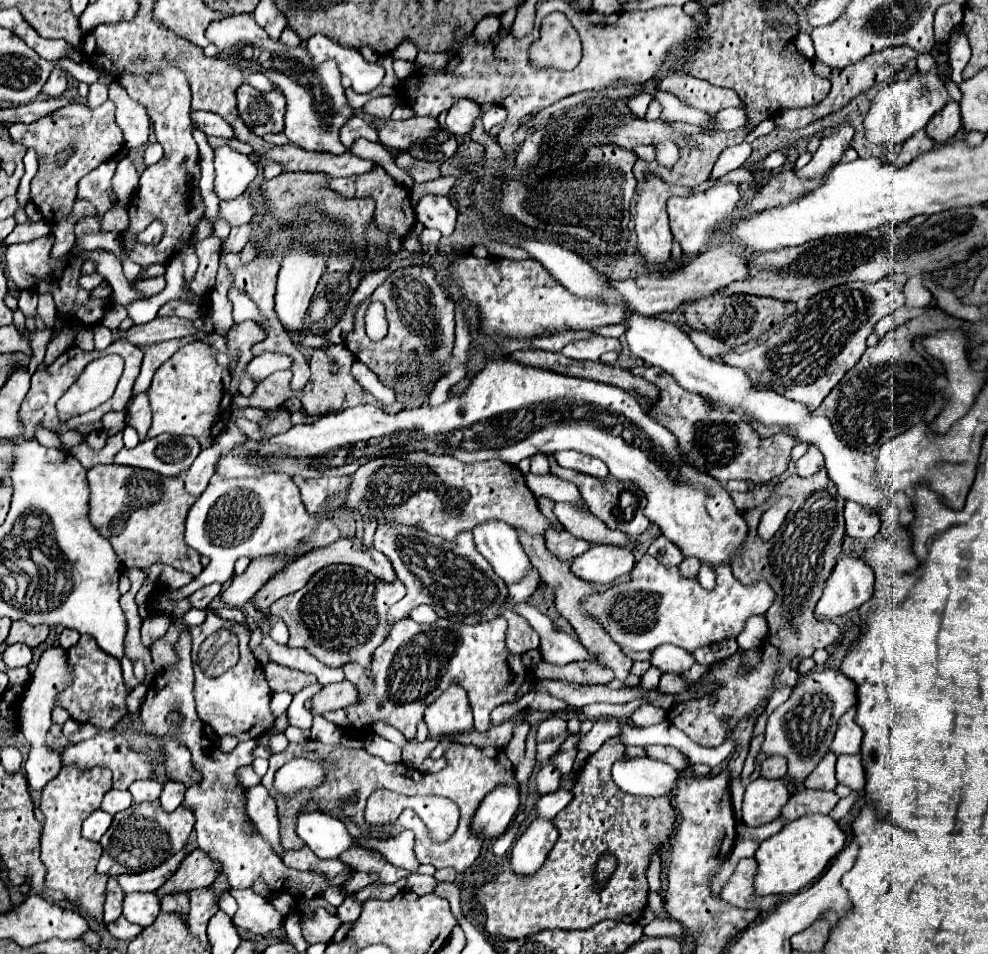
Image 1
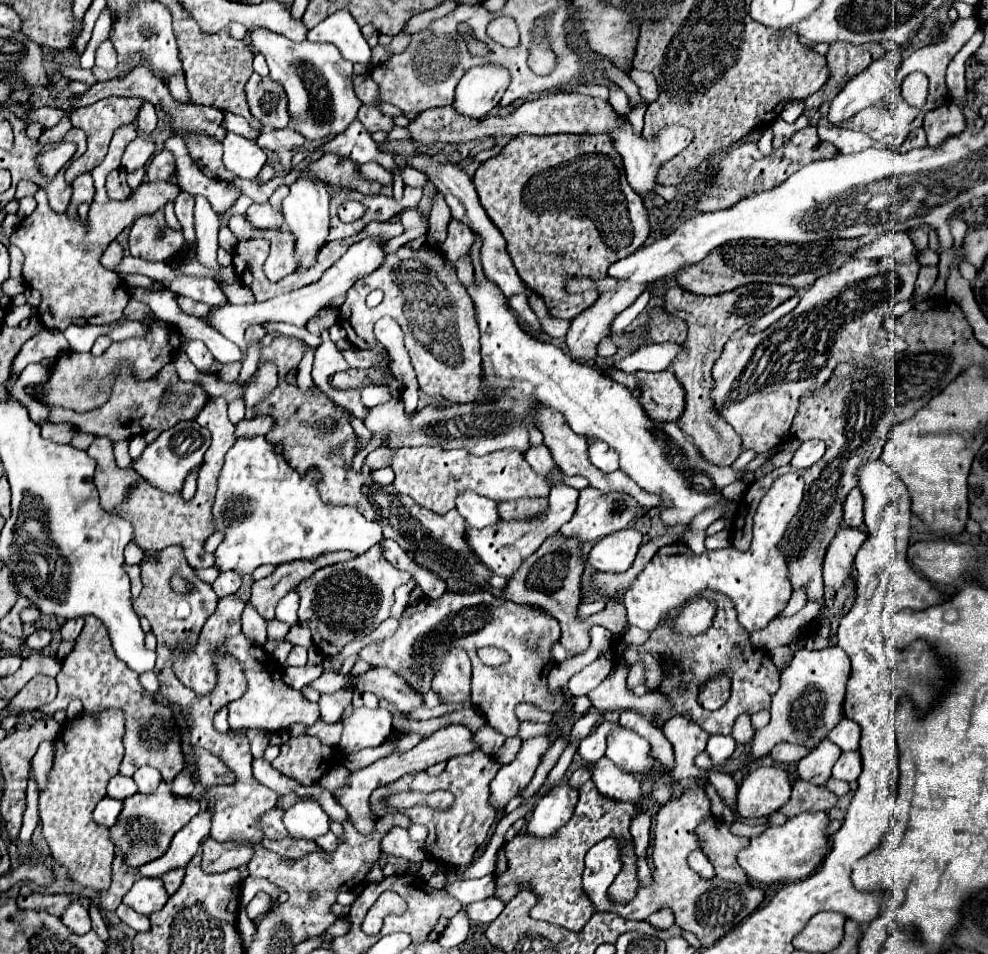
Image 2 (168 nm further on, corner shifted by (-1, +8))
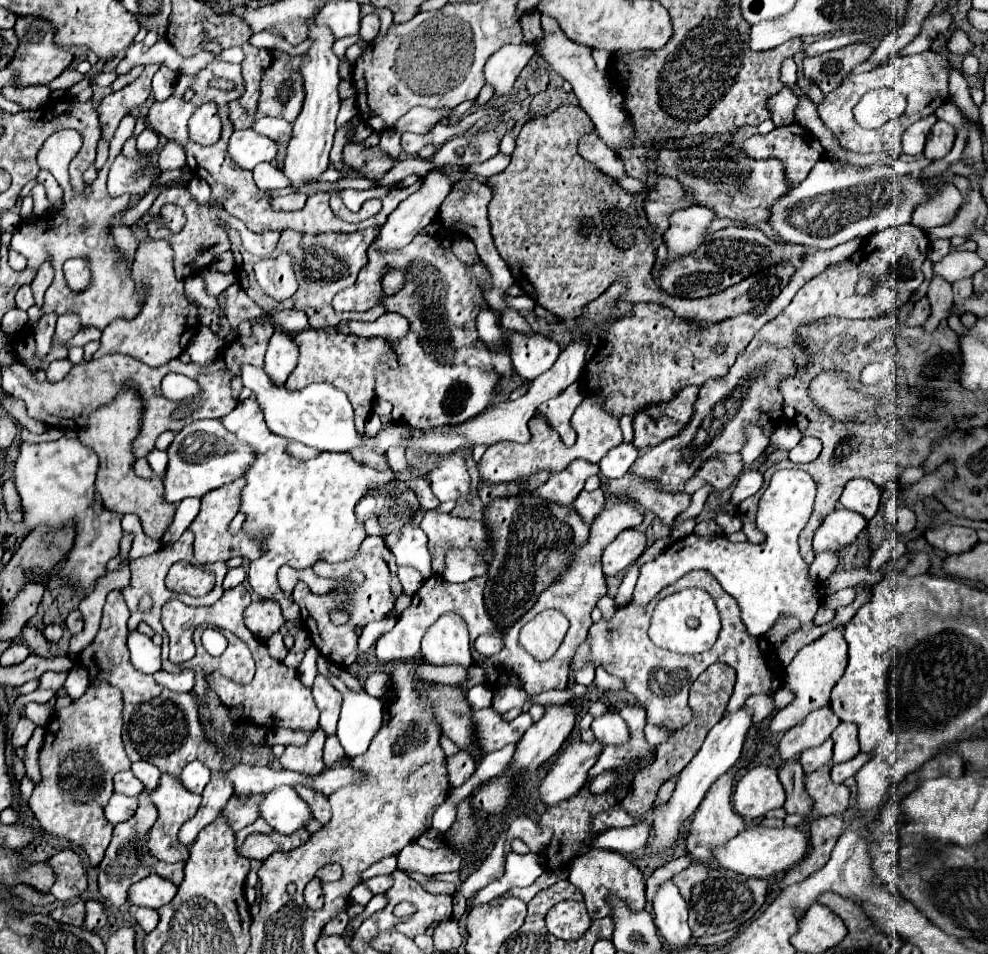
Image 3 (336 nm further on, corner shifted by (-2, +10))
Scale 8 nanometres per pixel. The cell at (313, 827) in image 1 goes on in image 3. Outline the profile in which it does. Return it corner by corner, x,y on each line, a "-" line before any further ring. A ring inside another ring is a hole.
280,786
268,792
260,802
258,812
260,818
280,834
290,834
312,818
310,806
290,786

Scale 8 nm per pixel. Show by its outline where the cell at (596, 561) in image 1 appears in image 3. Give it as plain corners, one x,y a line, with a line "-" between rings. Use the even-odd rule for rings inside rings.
640,530
620,532
602,552
602,572
604,576
616,576
632,562
636,562
646,550
646,536

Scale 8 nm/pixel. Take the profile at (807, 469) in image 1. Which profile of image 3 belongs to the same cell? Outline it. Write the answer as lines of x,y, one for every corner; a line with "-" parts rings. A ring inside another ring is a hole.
802,438
798,446
790,450
790,460
794,464
806,464
818,458
818,452
822,450
822,444
816,438

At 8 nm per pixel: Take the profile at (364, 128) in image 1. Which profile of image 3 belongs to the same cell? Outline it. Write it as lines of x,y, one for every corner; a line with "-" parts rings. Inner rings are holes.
412,108
406,116
402,116
402,120
398,120
398,124
394,126
394,130
398,132
414,132
414,134
428,134
442,118
446,118
452,112
452,108

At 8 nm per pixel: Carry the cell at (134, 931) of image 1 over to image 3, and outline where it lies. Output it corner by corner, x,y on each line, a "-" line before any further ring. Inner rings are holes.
132,906
132,908
130,908
130,914
132,914
132,918
134,918
146,932
152,932
152,930
156,928
156,924
158,924
158,912
156,912
156,910

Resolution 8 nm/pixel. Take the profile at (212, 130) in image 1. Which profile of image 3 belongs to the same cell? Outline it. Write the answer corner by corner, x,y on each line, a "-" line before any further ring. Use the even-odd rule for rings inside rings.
258,118
252,128
270,136
278,144
288,144
288,140
292,138
292,124
282,118

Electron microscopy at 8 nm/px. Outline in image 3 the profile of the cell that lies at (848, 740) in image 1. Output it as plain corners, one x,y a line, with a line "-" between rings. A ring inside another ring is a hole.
842,722
832,732
832,740
834,740
834,756
832,756
834,764
846,762
846,760
854,758
860,752
860,746
858,746
858,728
854,724

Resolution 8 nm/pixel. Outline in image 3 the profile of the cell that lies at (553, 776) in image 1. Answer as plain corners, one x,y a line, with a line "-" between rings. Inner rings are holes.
520,814
512,820
508,834
506,834
506,842
504,842
504,858
508,856
508,850
512,848
512,840
520,838
522,842
526,842
526,846
530,848
530,852
534,854
542,854
544,846
550,844
552,838
552,830
542,826
534,820
530,820
526,814

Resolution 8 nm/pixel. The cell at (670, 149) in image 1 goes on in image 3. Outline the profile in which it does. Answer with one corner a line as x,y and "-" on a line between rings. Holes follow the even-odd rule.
595,49
592,51
592,56
598,70
606,74
610,66
610,52
606,52
606,50

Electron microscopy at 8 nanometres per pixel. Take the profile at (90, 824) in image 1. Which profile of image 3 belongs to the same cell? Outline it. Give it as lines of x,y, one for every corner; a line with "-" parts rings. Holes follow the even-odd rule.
112,794
108,806
104,808
104,814
106,814
108,822
118,824
118,822
132,818
134,812
136,812
136,806
138,806
136,798
130,798
130,796
124,796
124,794

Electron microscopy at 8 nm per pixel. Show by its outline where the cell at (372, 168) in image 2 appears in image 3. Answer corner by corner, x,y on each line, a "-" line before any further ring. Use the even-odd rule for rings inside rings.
390,130
390,132
382,132
380,134
380,146
384,148
384,152
390,152
390,156
394,156
398,160
398,154
400,154
400,134
396,130

